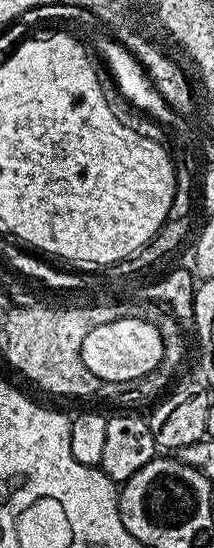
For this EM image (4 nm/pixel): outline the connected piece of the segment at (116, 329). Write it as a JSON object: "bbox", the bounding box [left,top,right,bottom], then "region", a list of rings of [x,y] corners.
{"bbox":[83,319,163,385],"region":[[[125,319],[100,325],[83,340],[83,364],[91,369],[102,384],[126,385],[144,375],[151,374],[160,365],[163,357],[163,337],[156,327],[145,321]]]}

